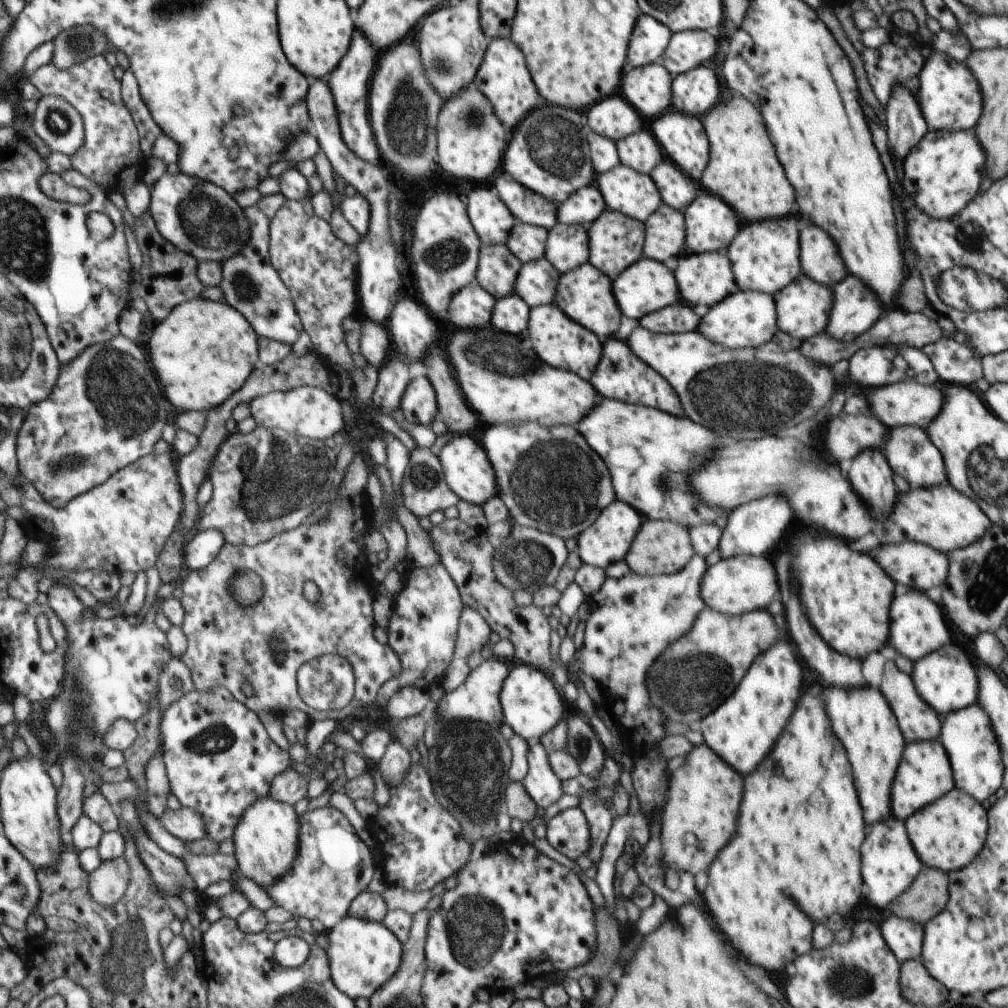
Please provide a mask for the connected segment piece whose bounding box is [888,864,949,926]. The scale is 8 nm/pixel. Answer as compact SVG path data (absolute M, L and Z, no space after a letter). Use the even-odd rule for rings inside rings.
M923 864L914 882L888 908L892 914L924 926L946 908L948 901L947 873Z

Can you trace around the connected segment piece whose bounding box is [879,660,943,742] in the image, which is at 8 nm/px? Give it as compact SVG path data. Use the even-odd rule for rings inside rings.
M890 660L886 662L886 668L884 668L884 674L882 674L882 680L880 680L879 686L882 696L886 698L886 702L890 704L894 716L898 718L898 726L906 738L906 742L924 742L939 741L940 729L942 726L942 718L924 702L918 698L916 694L916 688L914 688L914 682L912 682L912 676L908 674L902 674L896 664Z

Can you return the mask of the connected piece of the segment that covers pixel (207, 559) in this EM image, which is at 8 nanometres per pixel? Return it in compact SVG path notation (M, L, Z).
M216 528L198 531L190 540L190 546L186 546L186 566L190 571L208 566L220 554L225 544L222 532Z

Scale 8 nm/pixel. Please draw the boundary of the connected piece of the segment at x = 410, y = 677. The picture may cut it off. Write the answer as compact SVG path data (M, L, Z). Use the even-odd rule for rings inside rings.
M442 563L424 568L409 568L404 573L402 592L392 598L392 616L387 635L390 648L400 658L402 670L380 686L376 703L383 709L400 689L416 686L427 691L440 682L452 662L458 638L459 618L464 608L460 592Z

